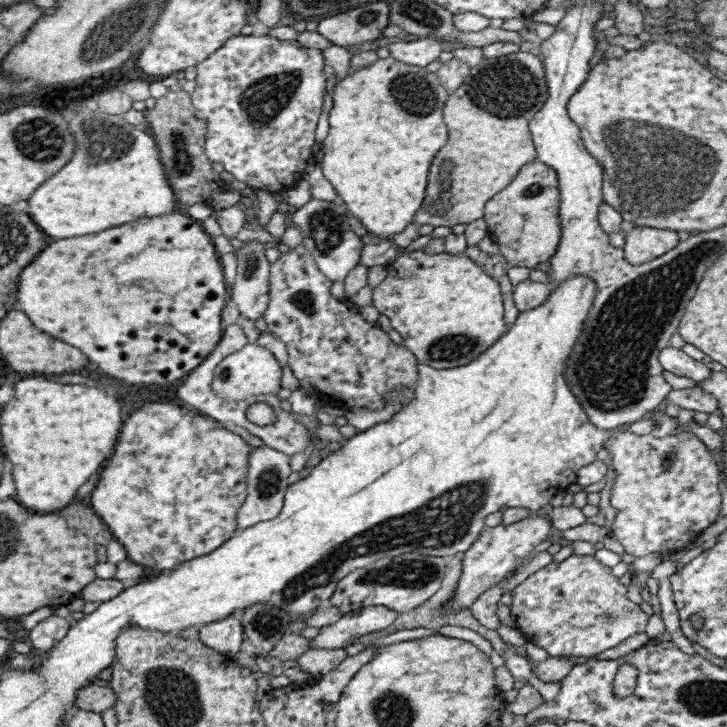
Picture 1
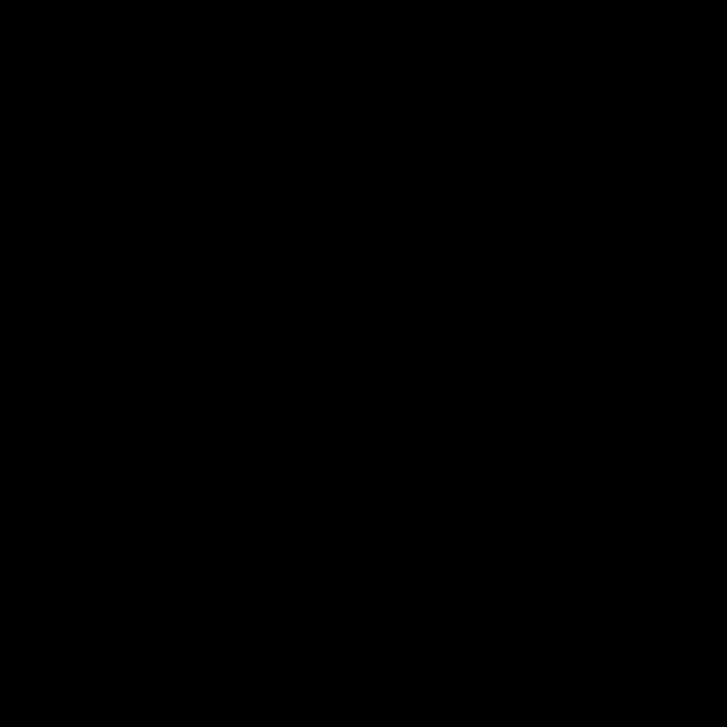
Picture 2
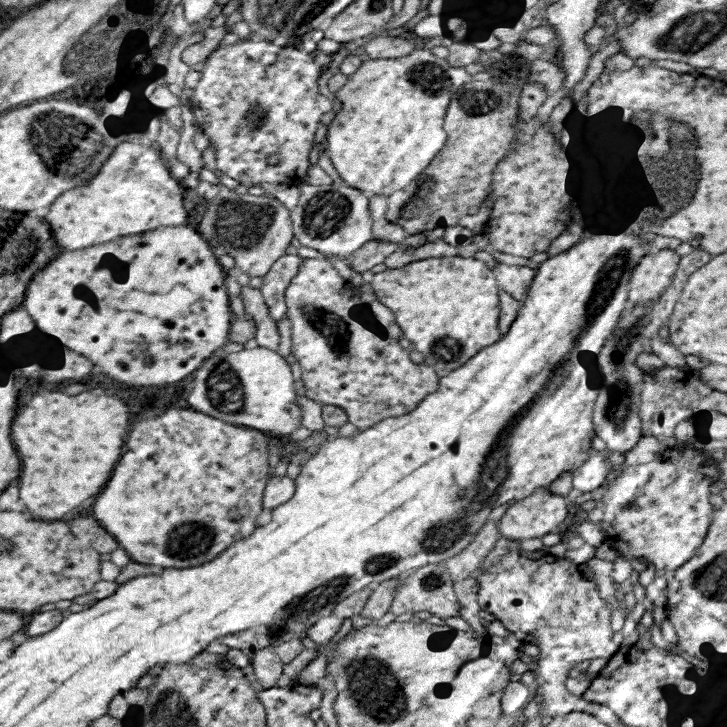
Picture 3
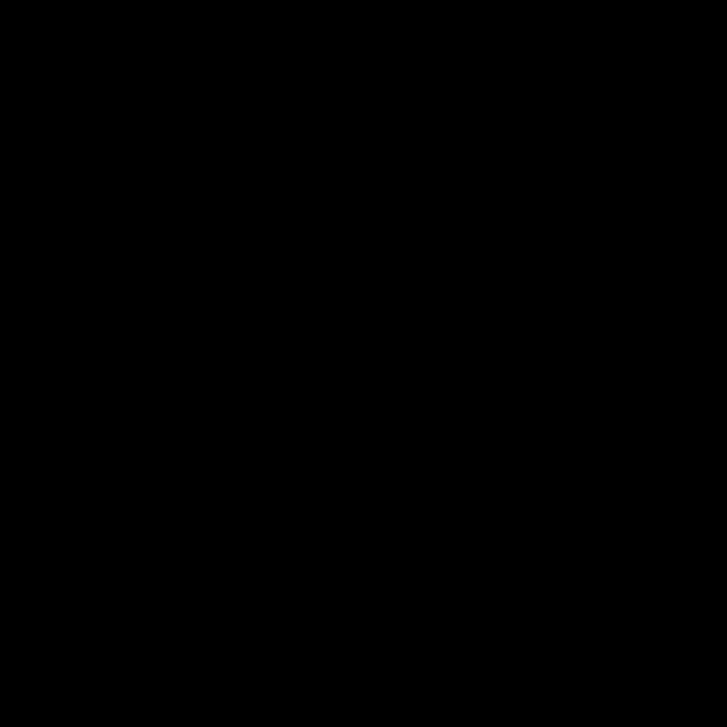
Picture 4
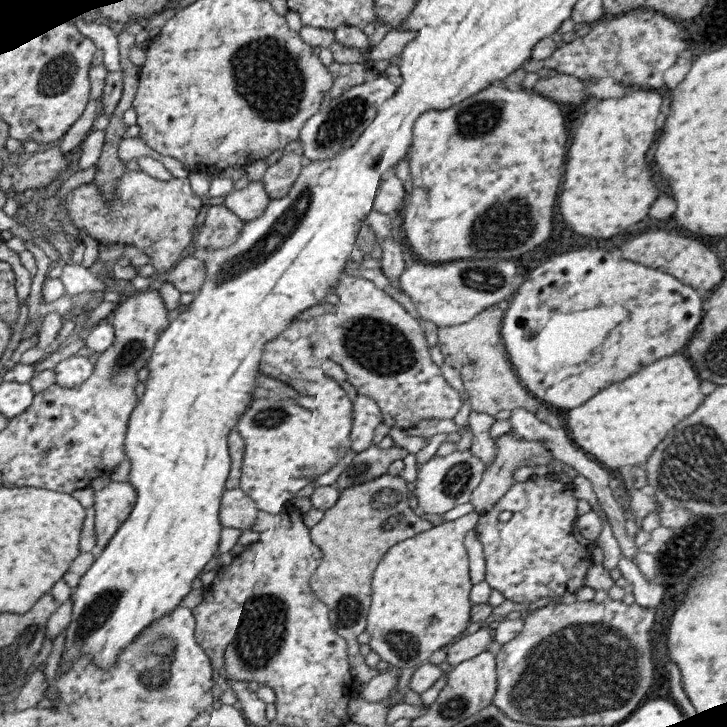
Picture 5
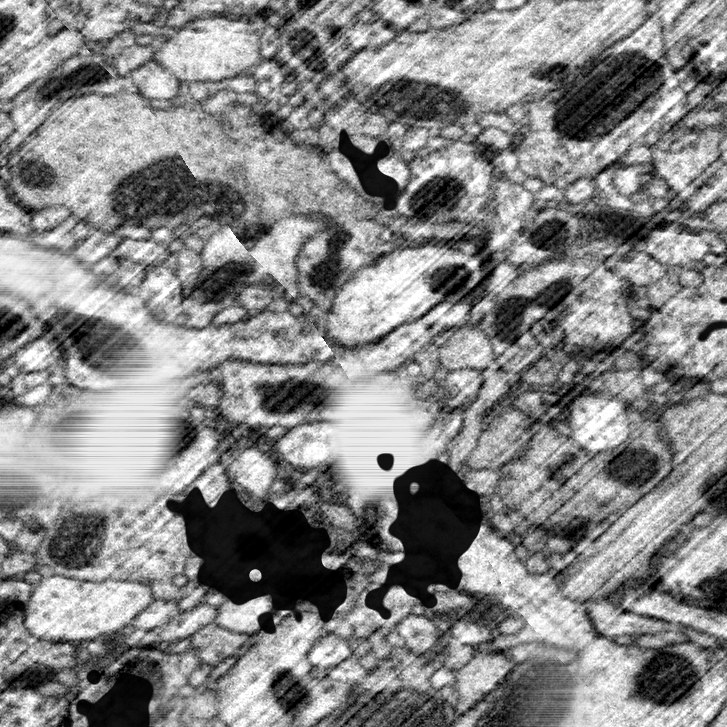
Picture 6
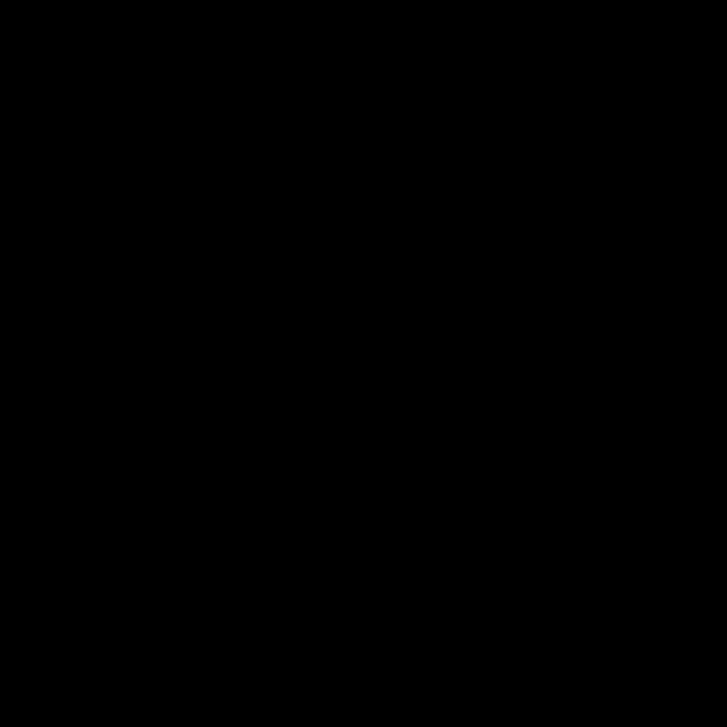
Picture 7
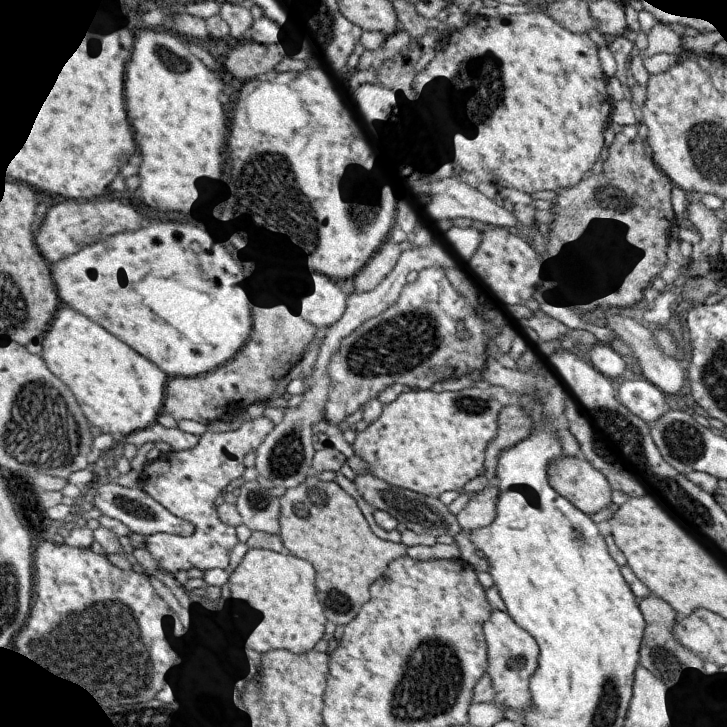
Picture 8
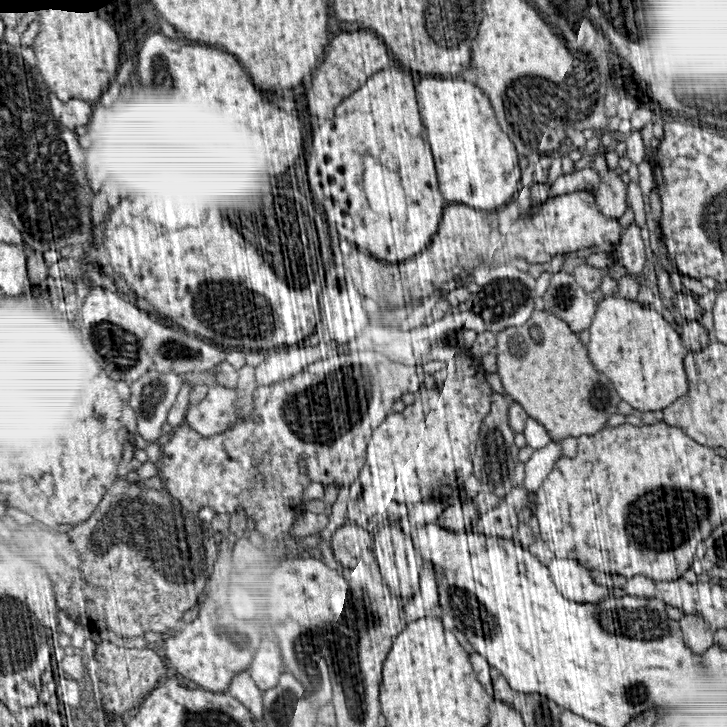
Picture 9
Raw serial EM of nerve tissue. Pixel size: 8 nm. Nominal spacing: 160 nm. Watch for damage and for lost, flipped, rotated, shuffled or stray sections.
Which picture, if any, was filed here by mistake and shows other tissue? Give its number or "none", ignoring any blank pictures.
6

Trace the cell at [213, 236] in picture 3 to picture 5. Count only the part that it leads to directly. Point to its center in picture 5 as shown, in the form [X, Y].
[511, 453]

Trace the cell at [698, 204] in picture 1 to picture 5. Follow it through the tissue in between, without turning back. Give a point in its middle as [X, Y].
[161, 681]

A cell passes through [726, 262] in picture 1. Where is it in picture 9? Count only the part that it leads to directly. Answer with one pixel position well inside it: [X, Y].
[428, 690]

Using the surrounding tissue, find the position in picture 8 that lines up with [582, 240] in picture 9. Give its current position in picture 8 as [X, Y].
[189, 510]

